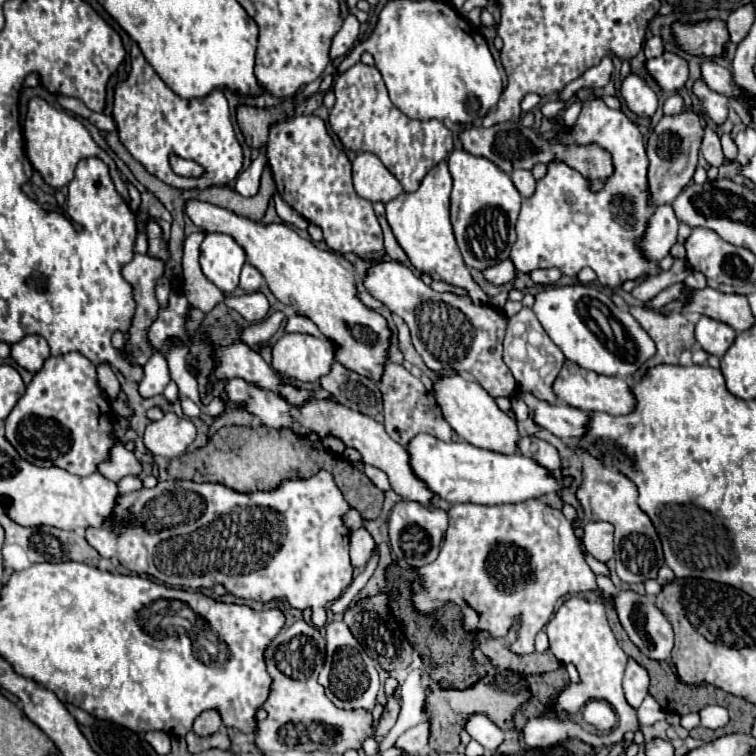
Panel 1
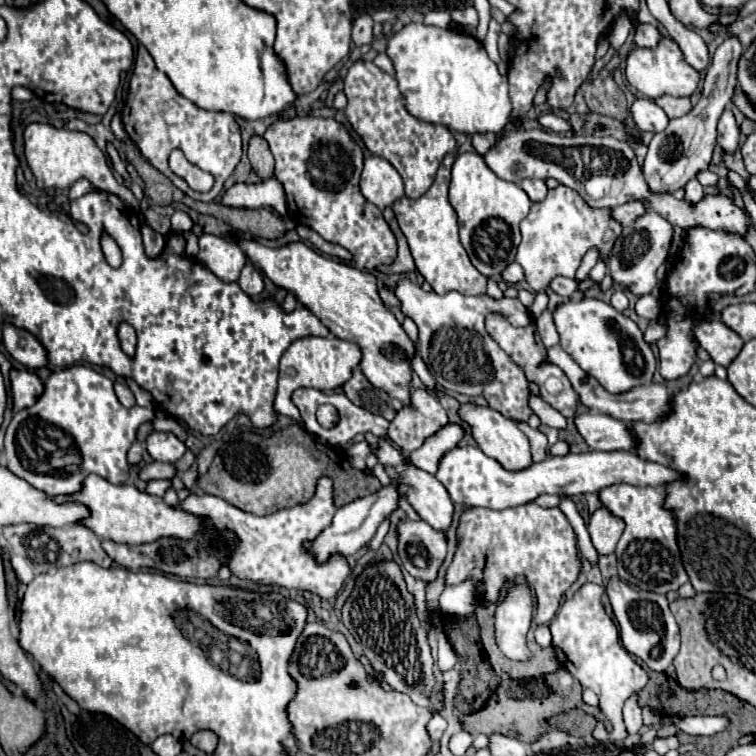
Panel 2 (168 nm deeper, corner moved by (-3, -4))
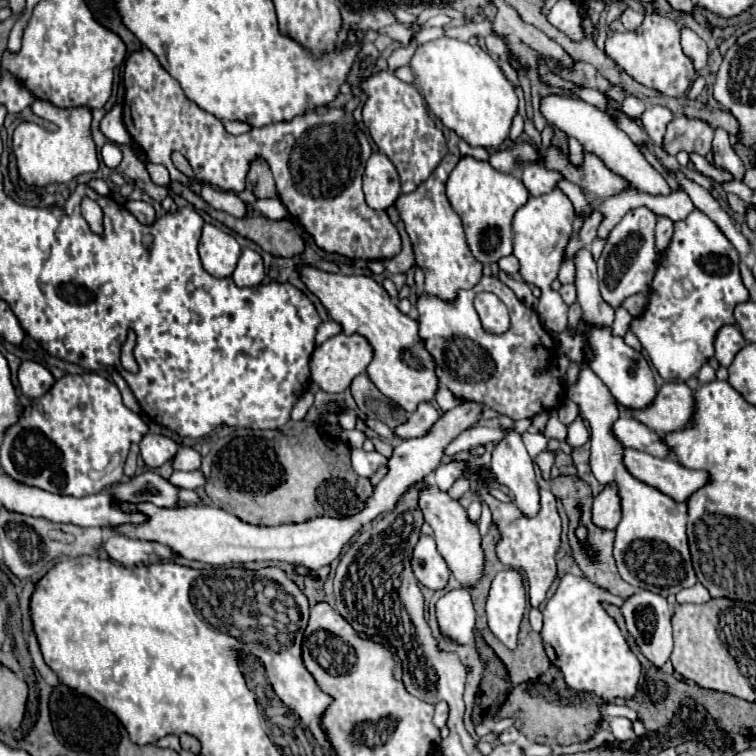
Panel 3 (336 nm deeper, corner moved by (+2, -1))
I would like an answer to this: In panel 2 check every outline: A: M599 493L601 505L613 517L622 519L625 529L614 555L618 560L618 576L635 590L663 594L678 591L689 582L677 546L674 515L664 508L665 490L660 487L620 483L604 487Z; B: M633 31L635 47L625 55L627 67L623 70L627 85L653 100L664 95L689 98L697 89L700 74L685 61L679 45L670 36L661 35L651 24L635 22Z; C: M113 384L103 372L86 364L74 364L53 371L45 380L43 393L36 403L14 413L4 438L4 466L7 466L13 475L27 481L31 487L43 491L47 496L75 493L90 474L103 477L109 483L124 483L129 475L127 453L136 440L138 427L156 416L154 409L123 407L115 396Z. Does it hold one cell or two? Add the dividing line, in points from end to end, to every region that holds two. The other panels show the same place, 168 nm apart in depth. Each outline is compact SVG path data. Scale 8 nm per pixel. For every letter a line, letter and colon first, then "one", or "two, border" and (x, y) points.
A: one
B: two, border (663, 35), (654, 48), (635, 46)
C: one

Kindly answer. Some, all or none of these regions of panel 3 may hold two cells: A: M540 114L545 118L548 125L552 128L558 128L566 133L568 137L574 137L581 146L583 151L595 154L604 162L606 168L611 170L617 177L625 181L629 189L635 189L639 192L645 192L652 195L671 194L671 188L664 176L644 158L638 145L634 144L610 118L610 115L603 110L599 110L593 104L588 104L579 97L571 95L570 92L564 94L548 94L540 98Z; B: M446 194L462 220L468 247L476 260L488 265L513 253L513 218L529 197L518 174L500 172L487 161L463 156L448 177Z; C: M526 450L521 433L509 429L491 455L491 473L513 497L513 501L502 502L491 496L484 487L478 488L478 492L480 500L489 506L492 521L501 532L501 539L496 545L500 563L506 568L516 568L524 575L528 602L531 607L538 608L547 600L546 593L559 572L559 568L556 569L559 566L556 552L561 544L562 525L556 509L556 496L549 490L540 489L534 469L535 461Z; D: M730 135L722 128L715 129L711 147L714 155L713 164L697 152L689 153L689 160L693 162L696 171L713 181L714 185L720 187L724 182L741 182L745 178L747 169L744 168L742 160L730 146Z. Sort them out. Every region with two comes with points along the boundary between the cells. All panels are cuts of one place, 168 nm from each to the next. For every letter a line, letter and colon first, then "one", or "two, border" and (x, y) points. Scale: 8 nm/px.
A: one
B: one
C: two, border (542, 490), (539, 493), (540, 509), (534, 516), (525, 516), (519, 511), (513, 501)
D: two, border (712, 165), (727, 171), (733, 180)

